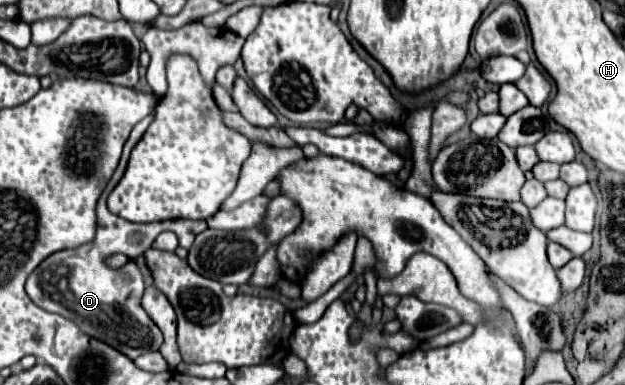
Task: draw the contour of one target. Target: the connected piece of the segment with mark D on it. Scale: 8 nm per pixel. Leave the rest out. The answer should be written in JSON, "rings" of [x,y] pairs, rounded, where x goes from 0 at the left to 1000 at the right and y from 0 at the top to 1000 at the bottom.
{"rings":[[[248,281],[245,291],[222,317],[208,345],[203,374],[197,382],[197,405],[190,418],[184,452],[178,460],[171,483],[165,494],[154,540],[155,556],[155,613],[149,629],[142,634],[133,634],[126,644],[117,644],[117,649],[98,649],[98,655],[88,655],[82,660],[78,670],[72,670],[53,706],[50,717],[43,722],[43,738],[40,738],[40,753],[46,764],[46,774],[66,795],[69,805],[78,805],[78,810],[88,810],[88,816],[98,816],[104,826],[114,826],[114,831],[123,831],[123,842],[130,847],[130,857],[155,883],[165,883],[171,888],[174,899],[184,899],[190,914],[197,914],[200,925],[206,925],[210,935],[238,914],[238,909],[254,909],[254,899],[261,894],[261,868],[258,857],[251,852],[251,842],[235,821],[235,810],[226,800],[226,769],[229,769],[229,753],[232,753],[232,732],[229,732],[229,712],[226,706],[210,706],[210,696],[178,696],[171,686],[171,670],[181,665],[181,660],[229,660],[232,649],[242,644],[245,623],[264,603],[264,597],[274,597],[283,608],[286,618],[286,639],[293,644],[306,644],[312,613],[322,603],[322,597],[331,597],[331,577],[312,577],[312,571],[264,571],[264,577],[242,577],[242,582],[216,582],[216,577],[206,577],[190,561],[179,556],[171,538],[171,514],[178,504],[179,494],[187,483],[189,473],[197,460],[200,447],[200,431],[205,426],[205,416],[213,390],[213,379],[226,364],[226,353],[232,348],[237,327],[245,314],[248,301]]]}

